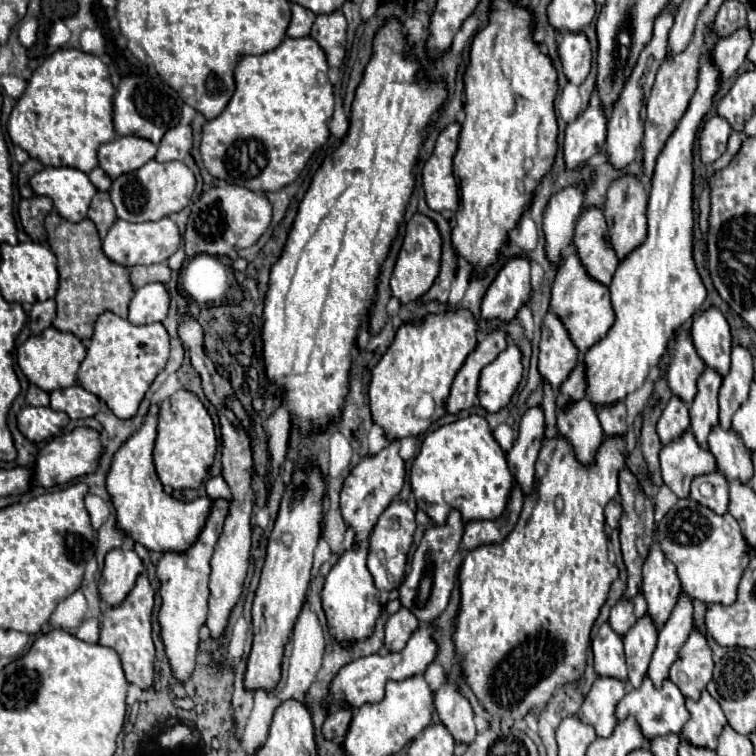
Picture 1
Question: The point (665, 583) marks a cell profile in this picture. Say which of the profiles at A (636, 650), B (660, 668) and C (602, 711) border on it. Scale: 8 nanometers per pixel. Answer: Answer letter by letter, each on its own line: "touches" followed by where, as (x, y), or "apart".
A: touches (652, 621)
B: touches (671, 611)
C: apart

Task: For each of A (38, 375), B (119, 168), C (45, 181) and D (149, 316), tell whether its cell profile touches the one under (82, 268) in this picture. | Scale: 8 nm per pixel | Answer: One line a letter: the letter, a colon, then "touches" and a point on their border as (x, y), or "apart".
A: touches (67, 331)
B: apart
C: touches (66, 219)
D: touches (129, 304)

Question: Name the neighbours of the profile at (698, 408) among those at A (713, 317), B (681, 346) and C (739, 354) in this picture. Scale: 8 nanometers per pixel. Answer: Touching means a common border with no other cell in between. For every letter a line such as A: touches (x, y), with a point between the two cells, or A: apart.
A: touches (714, 370)
B: touches (697, 386)
C: touches (718, 401)

